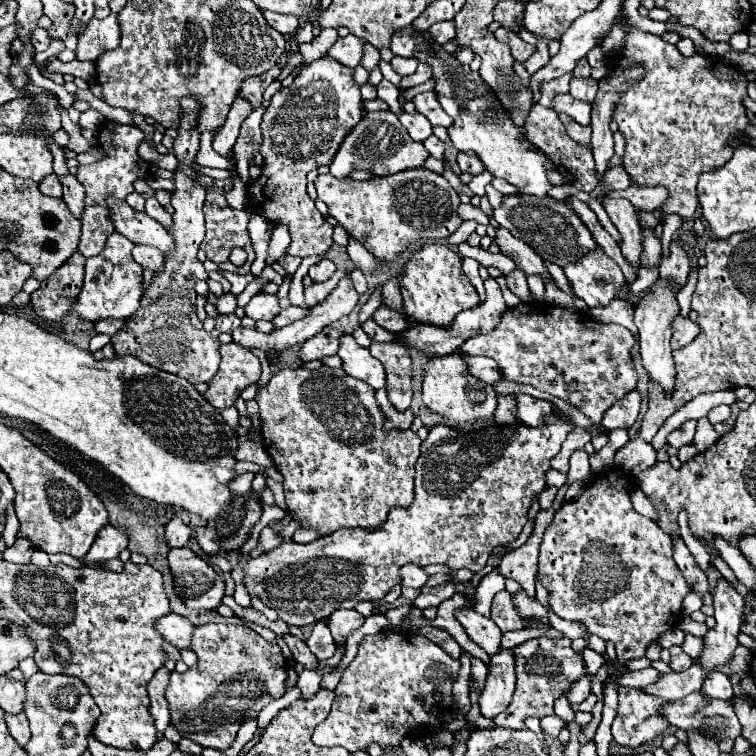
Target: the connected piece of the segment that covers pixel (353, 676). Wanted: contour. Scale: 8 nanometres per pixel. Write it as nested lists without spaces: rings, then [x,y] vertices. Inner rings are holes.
[[[385,629],[381,633],[369,635],[359,643],[359,653],[351,661],[351,665],[343,671],[343,677],[335,689],[335,703],[331,707],[329,717],[315,729],[313,743],[319,747],[335,747],[341,745],[347,751],[367,749],[369,743],[379,743],[383,749],[399,745],[399,741],[407,735],[421,737],[431,729],[429,719],[439,715],[443,709],[451,709],[451,687],[459,671],[459,661],[451,659],[441,647],[431,643],[429,639],[411,633],[411,631],[391,631]],[[433,693],[443,693],[443,703],[437,705]]]

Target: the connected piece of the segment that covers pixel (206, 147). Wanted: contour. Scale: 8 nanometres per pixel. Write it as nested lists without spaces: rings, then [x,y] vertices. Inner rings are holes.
[[[204,132],[200,137],[200,150],[196,156],[198,164],[217,169],[230,169],[233,164],[225,157],[220,156],[213,148],[214,140],[212,132]]]

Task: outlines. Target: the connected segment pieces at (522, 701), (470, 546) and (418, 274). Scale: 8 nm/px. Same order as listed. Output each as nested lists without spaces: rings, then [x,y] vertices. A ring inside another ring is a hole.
[[[567,637],[563,639],[531,639],[515,647],[515,695],[513,703],[495,717],[495,725],[509,727],[509,729],[521,729],[525,727],[523,721],[527,717],[545,717],[553,715],[553,701],[563,695],[563,689],[569,687],[573,681],[581,679],[585,675],[583,657],[571,649],[571,641]]]
[[[551,413],[547,415],[547,419],[543,419],[543,427],[527,427],[527,425],[519,425],[519,427],[499,427],[497,423],[491,423],[483,429],[475,429],[475,431],[461,431],[461,429],[455,429],[455,427],[449,427],[449,425],[433,425],[429,429],[429,435],[427,439],[421,443],[421,455],[415,463],[415,497],[413,497],[413,503],[409,507],[395,507],[389,511],[389,519],[385,525],[381,525],[379,529],[341,529],[341,531],[335,531],[331,535],[325,535],[313,543],[295,543],[295,541],[285,541],[281,543],[279,547],[275,547],[273,551],[269,553],[263,553],[261,557],[257,559],[249,559],[247,563],[243,563],[243,583],[245,583],[245,589],[251,597],[259,597],[267,607],[275,609],[279,613],[279,619],[285,621],[287,625],[295,625],[295,627],[305,627],[305,625],[313,625],[325,617],[329,617],[335,609],[343,607],[343,609],[353,609],[359,601],[377,601],[377,599],[383,599],[389,589],[397,583],[401,583],[401,575],[399,575],[399,569],[407,563],[417,563],[421,567],[425,565],[431,565],[431,563],[441,563],[441,565],[447,565],[449,569],[457,571],[457,569],[469,569],[473,573],[479,573],[491,551],[499,545],[505,545],[505,543],[511,543],[519,537],[519,533],[523,531],[523,525],[527,523],[527,513],[535,501],[535,497],[547,487],[545,483],[545,475],[547,471],[551,469],[549,461],[559,453],[561,449],[561,443],[565,441],[565,437],[573,431],[573,423],[569,423],[569,417],[563,415],[563,413]]]
[[[425,243],[401,269],[399,287],[403,309],[421,323],[449,327],[457,313],[475,307],[481,299],[461,269],[461,255],[443,243]]]

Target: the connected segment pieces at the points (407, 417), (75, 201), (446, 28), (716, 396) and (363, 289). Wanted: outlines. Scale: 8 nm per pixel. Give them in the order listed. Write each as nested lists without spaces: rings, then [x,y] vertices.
[[[379,389],[375,391],[375,397],[381,405],[381,411],[385,413],[387,417],[387,423],[385,423],[385,429],[409,429],[411,423],[413,423],[413,413],[411,409],[407,411],[399,411],[391,405],[391,401],[387,399],[387,391],[385,389]]]
[[[75,175],[59,177],[59,181],[63,185],[63,201],[67,203],[69,211],[79,219],[81,213],[83,213],[83,199],[85,199],[83,185],[75,179]]]
[[[453,21],[435,23],[435,27],[431,27],[429,31],[431,31],[433,39],[435,39],[439,45],[443,45],[443,43],[447,43],[447,41],[455,39],[455,23],[453,23]]]
[[[731,389],[727,391],[719,391],[719,393],[703,393],[703,395],[697,395],[695,399],[691,399],[685,407],[681,407],[675,415],[671,415],[665,425],[659,429],[659,433],[653,437],[653,445],[655,449],[661,449],[665,445],[665,437],[681,427],[685,421],[689,419],[701,419],[701,417],[707,417],[707,413],[715,407],[715,405],[733,405],[737,399],[735,399],[735,393]]]
[[[355,269],[355,271],[349,273],[349,277],[353,279],[355,291],[357,291],[359,295],[365,295],[365,293],[367,293],[367,281],[365,281],[365,275],[363,275],[359,269]]]

